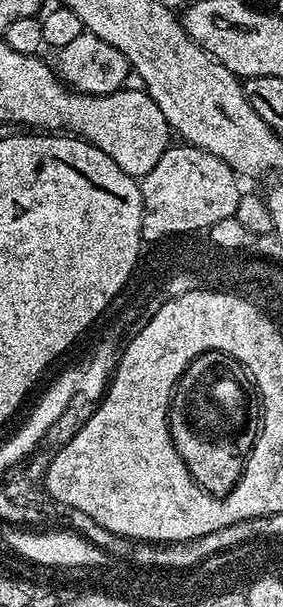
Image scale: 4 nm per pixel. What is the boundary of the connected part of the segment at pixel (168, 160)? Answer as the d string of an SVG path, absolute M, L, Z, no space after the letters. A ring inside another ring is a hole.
M188 143L170 144L159 163L139 181L142 242L160 242L178 233L197 235L208 231L219 219L236 217L243 192L237 181L238 174L223 159Z

